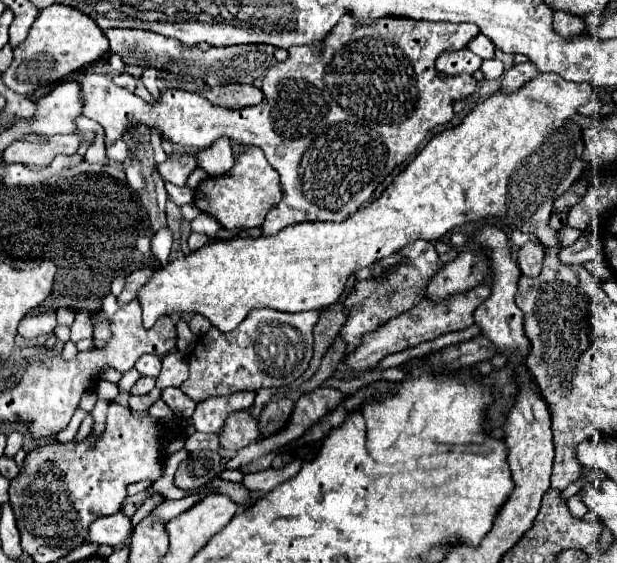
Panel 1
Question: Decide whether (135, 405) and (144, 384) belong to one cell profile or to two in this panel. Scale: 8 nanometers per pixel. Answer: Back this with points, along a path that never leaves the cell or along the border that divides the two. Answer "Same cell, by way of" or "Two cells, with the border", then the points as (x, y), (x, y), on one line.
Two cells, with the border (130, 394), (137, 396), (146, 395), (146, 393), (149, 393), (150, 391), (152, 391), (152, 389), (154, 389), (154, 387), (156, 387)

